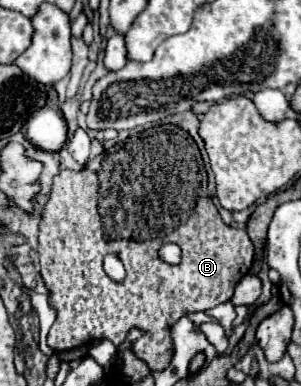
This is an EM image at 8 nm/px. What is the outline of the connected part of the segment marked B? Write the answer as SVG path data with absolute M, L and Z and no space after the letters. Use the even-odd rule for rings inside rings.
M160 124L160 126L154 126L154 128L148 128L144 132L138 132L138 134L132 134L126 144L116 144L114 148L110 148L104 158L102 154L92 158L84 170L80 172L70 172L70 170L62 170L58 176L54 176L52 180L52 190L50 190L50 198L44 206L44 212L42 212L42 220L40 220L40 244L38 244L38 254L40 254L40 264L42 264L42 280L50 292L50 306L56 310L56 322L54 326L50 328L50 334L48 334L48 346L54 350L54 352L66 352L66 350L72 350L72 348L78 348L78 346L84 346L84 344L90 344L90 342L96 342L98 338L106 338L110 340L112 344L120 344L124 342L124 338L128 336L130 328L140 328L144 332L142 338L138 338L134 344L132 344L132 352L144 360L148 364L150 370L164 370L168 368L170 360L172 360L172 354L174 354L174 344L172 344L172 336L170 336L170 326L174 322L178 322L182 316L190 314L190 312L204 312L204 310L210 310L218 304L224 304L224 302L230 302L232 294L234 294L234 288L236 284L242 280L242 276L248 274L250 266L252 266L252 256L254 256L254 246L252 246L252 240L250 236L246 234L246 230L236 230L232 226L226 226L218 214L218 208L214 206L214 202L210 200L208 196L208 190L206 190L206 170L204 170L204 162L202 162L202 156L200 156L200 150L196 146L196 142L192 140L192 136L182 130L180 126L176 124ZM102 170L102 200L100 200L100 178L98 178L98 172ZM160 242L174 242L182 248L182 262L178 266L170 266L166 262L162 262L158 258L158 248L160 248ZM106 254L120 254L124 266L126 266L126 278L122 282L114 282L102 268L102 260Z

